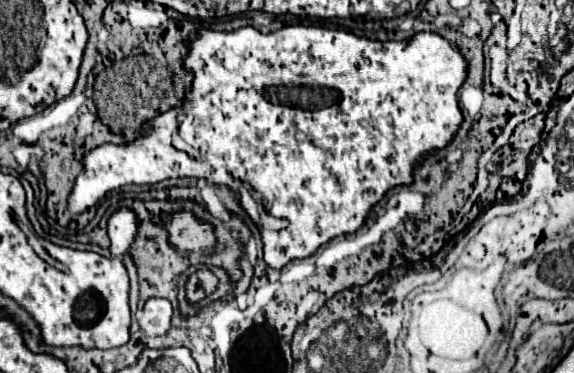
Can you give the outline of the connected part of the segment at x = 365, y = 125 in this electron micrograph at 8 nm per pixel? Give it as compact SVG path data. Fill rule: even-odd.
M304 25L284 27L270 35L262 35L254 27L242 27L242 29L236 29L230 33L200 29L198 37L190 43L186 67L194 73L194 89L190 91L190 101L186 101L186 105L182 105L180 109L172 109L172 111L164 113L162 117L156 117L150 133L130 145L118 147L112 143L104 143L84 155L84 171L76 177L74 189L68 199L68 209L72 213L86 211L108 191L118 189L128 183L138 183L138 185L158 183L158 181L170 179L170 177L198 177L208 183L222 183L240 193L240 205L246 209L246 213L250 209L252 219L256 219L258 213L260 215L266 213L266 215L282 221L282 227L274 229L274 231L270 229L270 223L266 219L258 221L262 239L264 239L264 259L270 267L280 269L286 263L290 263L292 259L304 259L304 257L312 255L322 243L330 241L332 237L344 235L344 233L354 233L356 229L360 229L360 225L366 219L368 209L376 201L380 201L390 187L412 183L414 163L418 159L426 157L426 153L430 153L432 149L446 147L462 121L462 113L460 113L458 101L456 101L456 91L462 85L462 81L466 79L466 61L456 47L452 47L446 39L442 39L436 33L416 33L412 39L406 39L406 41L380 43L380 41L368 41L364 37L356 37L356 35L352 35L348 31L340 31L340 29L304 27ZM242 181L246 181L252 189L262 193L262 209L258 207L258 203L254 201L250 191L246 187L242 187Z

